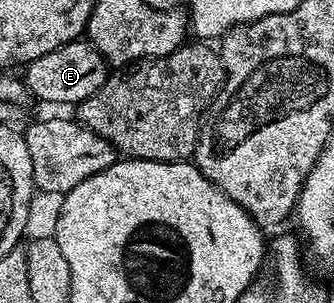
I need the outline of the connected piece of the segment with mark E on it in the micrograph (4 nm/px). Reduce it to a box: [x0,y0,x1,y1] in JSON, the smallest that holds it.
[24,38,108,106]

